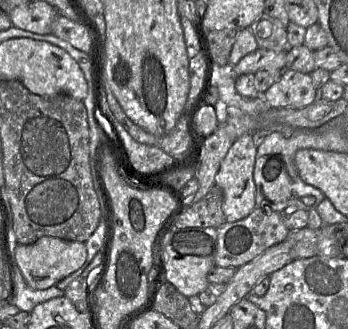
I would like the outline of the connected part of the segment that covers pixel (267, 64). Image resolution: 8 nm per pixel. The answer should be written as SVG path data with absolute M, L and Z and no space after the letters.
M258 48L256 51L244 56L233 67L233 73L237 77L244 74L255 74L261 69L279 70L283 72L286 69L287 51L274 51Z

